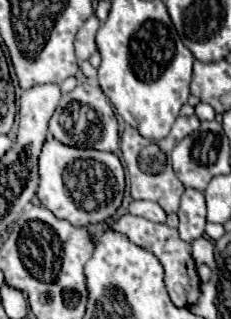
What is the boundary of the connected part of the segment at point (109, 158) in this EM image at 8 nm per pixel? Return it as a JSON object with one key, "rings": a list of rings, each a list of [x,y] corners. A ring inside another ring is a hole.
{"rings":[[[47,137],[39,155],[39,187],[37,187],[37,197],[43,207],[51,209],[55,217],[67,219],[73,225],[93,225],[99,221],[109,219],[117,207],[121,205],[125,191],[125,173],[119,157],[109,151],[97,151],[97,149],[79,149],[65,145],[57,141],[55,137]]]}

